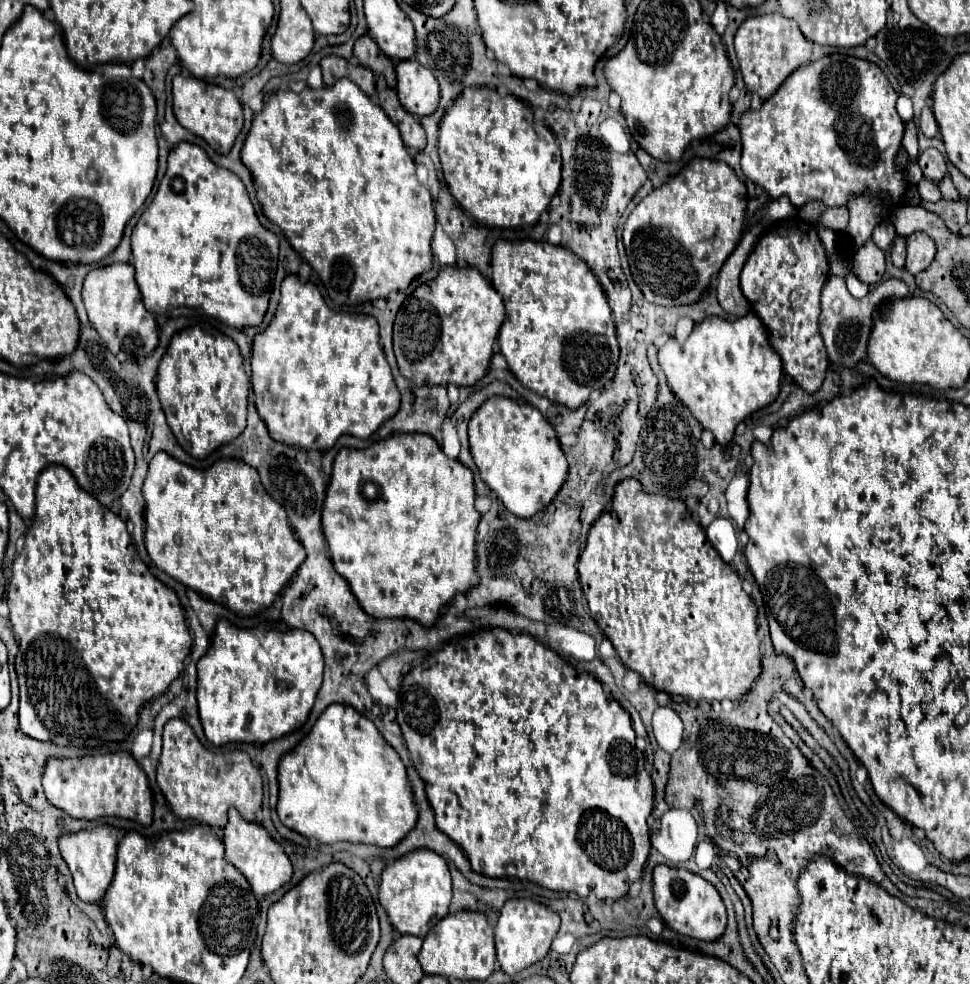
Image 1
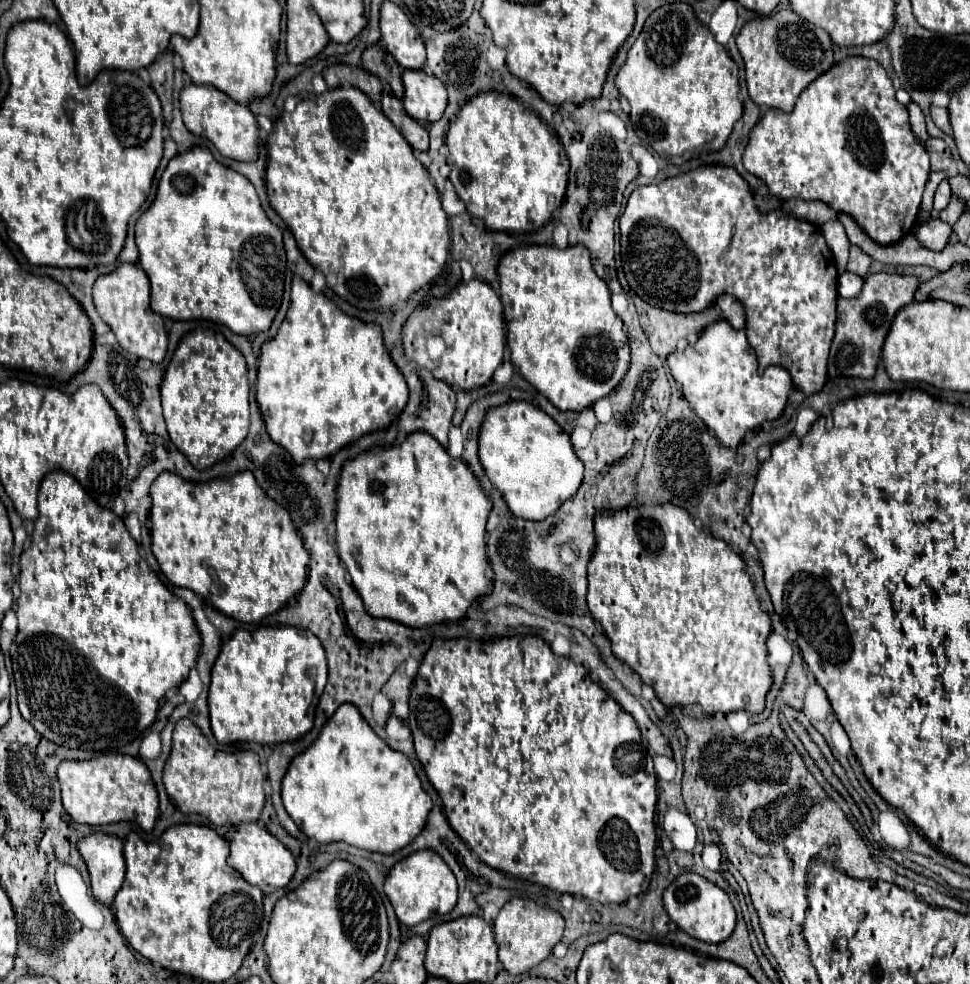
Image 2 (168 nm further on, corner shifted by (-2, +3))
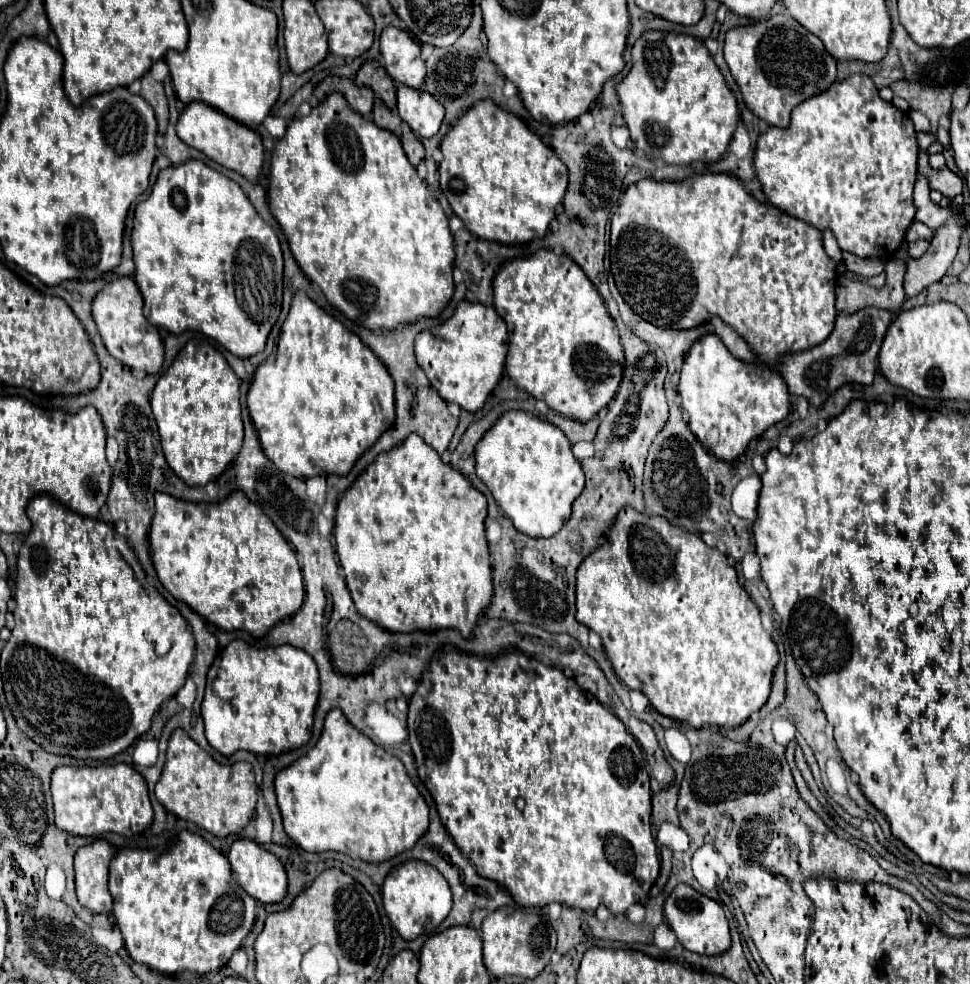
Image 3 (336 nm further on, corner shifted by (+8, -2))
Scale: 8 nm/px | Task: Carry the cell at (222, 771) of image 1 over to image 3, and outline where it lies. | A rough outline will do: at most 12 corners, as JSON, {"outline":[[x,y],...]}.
{"outline":[[175,730],[155,796],[217,838],[253,818],[249,762],[223,766]]}

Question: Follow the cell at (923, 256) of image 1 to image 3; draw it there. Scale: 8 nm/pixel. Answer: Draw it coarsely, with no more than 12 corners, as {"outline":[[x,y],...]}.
{"outline":[[927,240],[907,242],[907,254],[921,258],[929,248]]}

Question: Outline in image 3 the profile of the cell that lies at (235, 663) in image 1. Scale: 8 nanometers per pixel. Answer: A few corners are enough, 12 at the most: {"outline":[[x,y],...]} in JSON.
{"outline":[[233,640],[201,706],[223,756],[309,742],[319,672]]}

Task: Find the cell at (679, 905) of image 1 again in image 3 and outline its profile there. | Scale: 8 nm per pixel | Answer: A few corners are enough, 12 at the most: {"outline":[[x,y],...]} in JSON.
{"outline":[[679,884],[665,920],[681,946],[717,956],[731,946],[715,900]]}

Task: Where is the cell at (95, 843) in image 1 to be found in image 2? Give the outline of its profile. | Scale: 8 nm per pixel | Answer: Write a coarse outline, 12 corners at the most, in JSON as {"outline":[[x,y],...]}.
{"outline":[[77,841],[93,897],[111,905],[125,879],[123,841]]}

